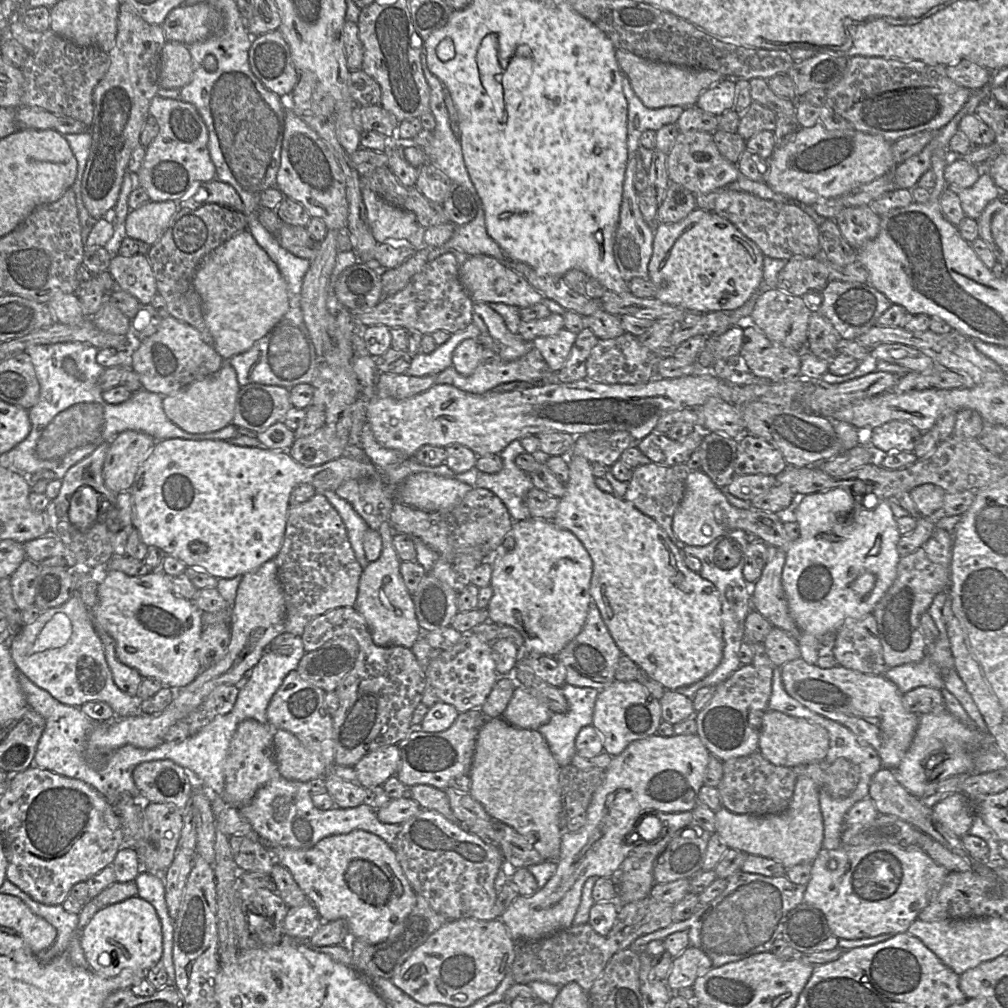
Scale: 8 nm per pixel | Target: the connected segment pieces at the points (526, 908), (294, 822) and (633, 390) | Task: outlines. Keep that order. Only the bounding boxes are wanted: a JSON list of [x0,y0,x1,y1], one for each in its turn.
[[500,733,710,942],[238,773,401,849],[367,371,769,457]]

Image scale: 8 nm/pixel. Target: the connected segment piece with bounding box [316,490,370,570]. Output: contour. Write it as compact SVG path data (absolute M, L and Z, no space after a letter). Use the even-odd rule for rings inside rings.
M316 490L323 494L340 515L347 531L347 536L354 551L356 560L362 570L370 563L365 555L363 538L368 526L362 517L353 509L351 504L337 496L335 491Z

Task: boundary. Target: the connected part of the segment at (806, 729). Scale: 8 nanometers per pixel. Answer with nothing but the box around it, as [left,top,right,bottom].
[758,709,829,767]

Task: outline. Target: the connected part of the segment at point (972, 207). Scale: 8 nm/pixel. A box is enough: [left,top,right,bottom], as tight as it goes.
[947,170,1001,220]

